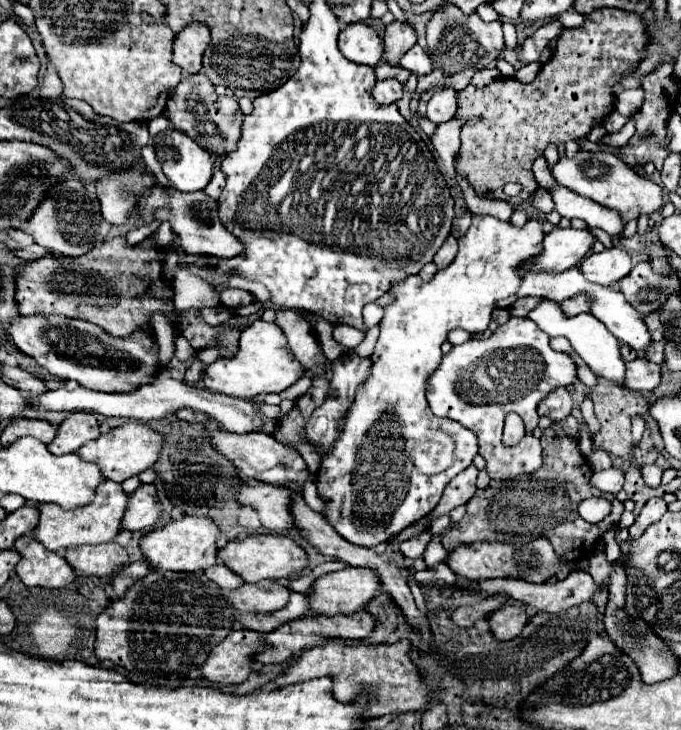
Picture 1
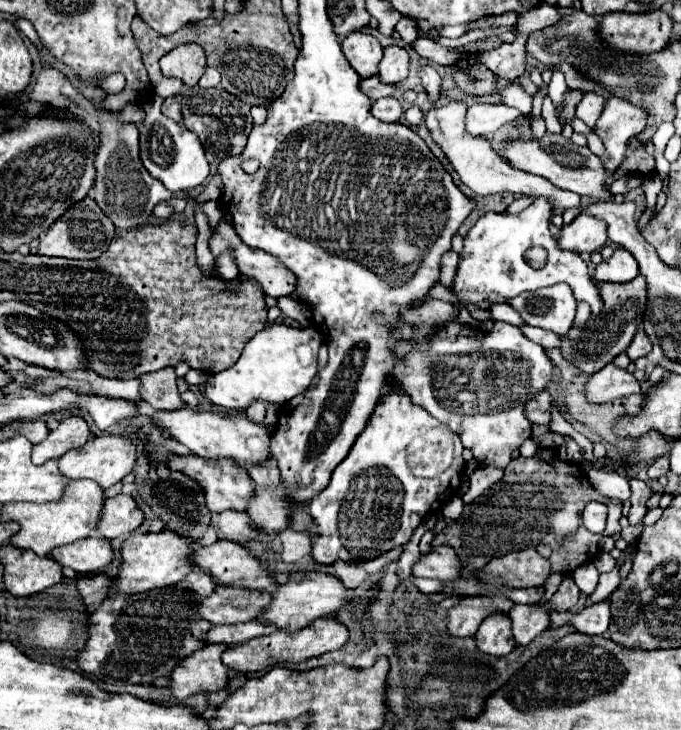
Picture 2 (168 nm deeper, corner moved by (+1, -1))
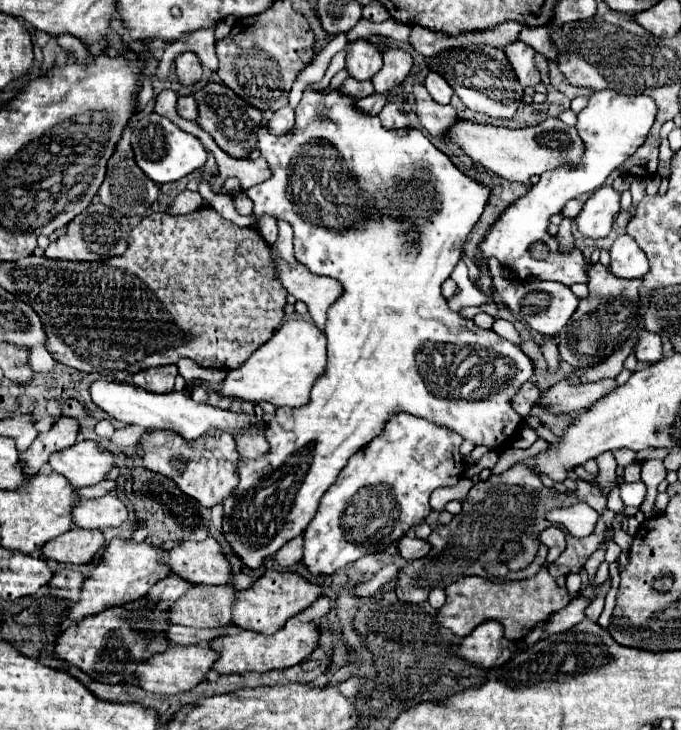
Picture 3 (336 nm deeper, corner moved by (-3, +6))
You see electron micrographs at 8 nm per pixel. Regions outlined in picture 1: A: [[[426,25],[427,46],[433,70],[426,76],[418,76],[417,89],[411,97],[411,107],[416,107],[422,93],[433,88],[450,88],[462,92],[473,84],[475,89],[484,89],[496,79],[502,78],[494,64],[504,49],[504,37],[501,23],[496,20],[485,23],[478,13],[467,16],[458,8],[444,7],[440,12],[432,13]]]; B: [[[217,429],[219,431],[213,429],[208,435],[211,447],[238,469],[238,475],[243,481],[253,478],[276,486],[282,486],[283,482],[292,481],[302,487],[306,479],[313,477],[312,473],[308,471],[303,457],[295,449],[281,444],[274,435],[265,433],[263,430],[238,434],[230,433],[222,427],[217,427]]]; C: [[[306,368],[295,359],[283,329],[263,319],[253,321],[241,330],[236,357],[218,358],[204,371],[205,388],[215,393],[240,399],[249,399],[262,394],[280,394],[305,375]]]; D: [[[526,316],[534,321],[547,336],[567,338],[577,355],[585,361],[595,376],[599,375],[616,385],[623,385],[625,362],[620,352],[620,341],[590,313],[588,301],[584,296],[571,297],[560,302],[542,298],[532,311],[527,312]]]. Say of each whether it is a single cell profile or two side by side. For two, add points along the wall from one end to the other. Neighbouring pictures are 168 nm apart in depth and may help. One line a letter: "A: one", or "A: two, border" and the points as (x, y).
A: two, border (493, 65), (491, 64), (479, 70), (471, 78), (471, 82)
B: one
C: one
D: two, border (558, 302), (559, 310), (565, 316), (573, 316), (584, 311), (589, 312)

